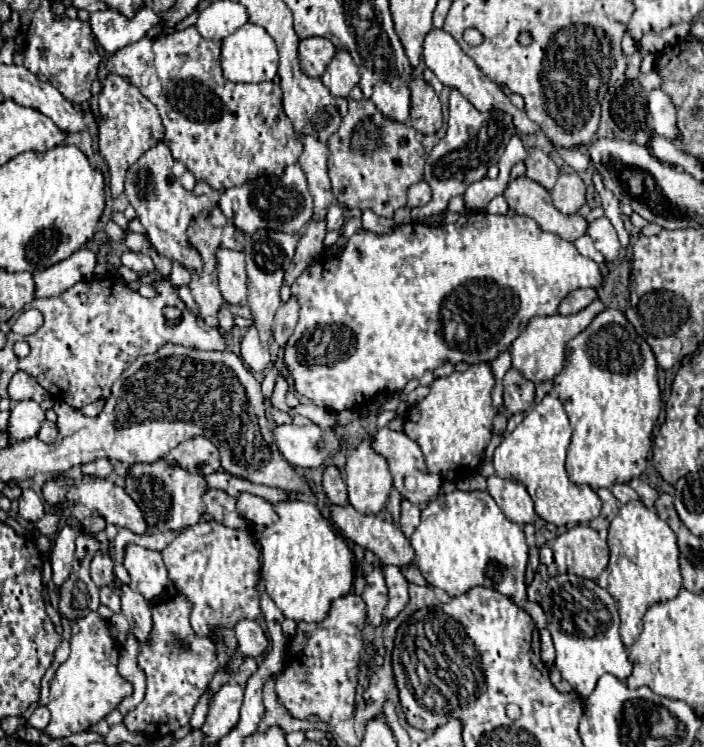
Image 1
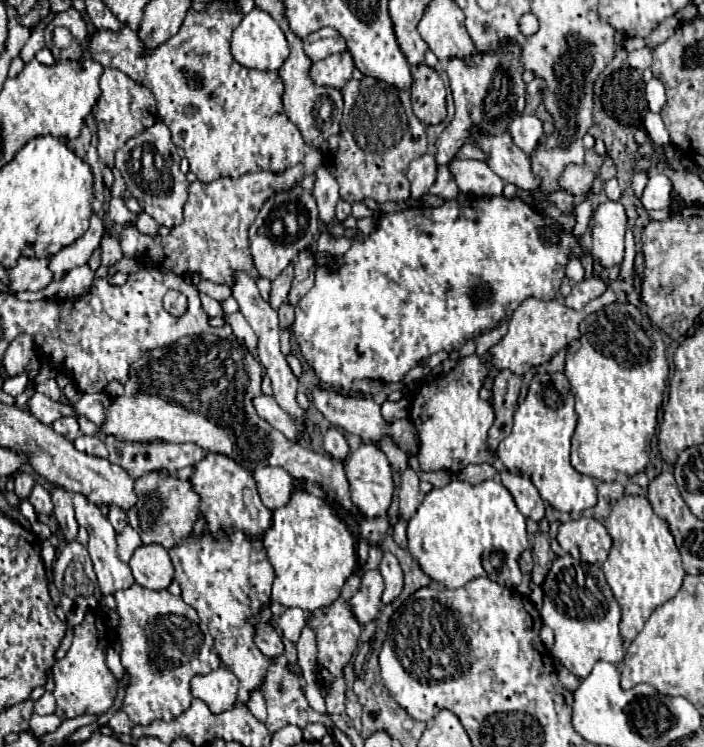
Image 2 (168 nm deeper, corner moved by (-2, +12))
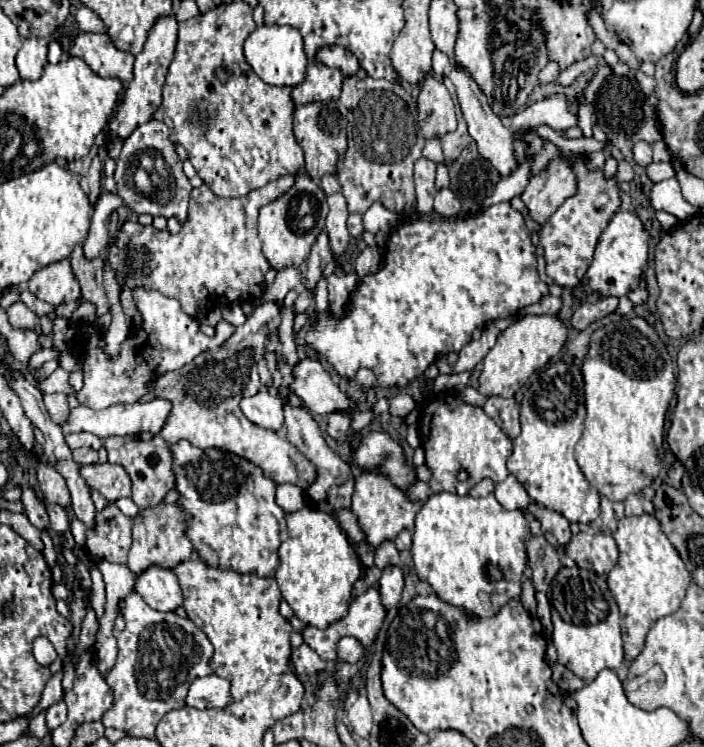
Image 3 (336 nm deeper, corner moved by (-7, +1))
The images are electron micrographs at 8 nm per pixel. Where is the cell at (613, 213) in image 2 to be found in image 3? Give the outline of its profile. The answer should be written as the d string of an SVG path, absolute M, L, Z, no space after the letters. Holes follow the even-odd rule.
M617 211L609 221L607 229L603 231L603 235L599 237L593 263L585 273L587 289L599 291L601 295L613 295L613 297L627 295L627 291L635 287L637 279L643 275L647 267L647 241L649 235L645 233L639 217L631 211Z

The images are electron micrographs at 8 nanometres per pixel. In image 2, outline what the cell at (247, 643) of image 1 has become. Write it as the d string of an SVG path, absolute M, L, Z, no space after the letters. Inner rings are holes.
M256 624L256 646L262 650L262 654L276 658L284 652L282 638L276 634L276 630L270 624Z

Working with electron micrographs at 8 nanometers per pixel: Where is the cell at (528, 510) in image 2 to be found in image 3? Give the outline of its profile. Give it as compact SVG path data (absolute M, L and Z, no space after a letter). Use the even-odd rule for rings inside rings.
M531 503L527 505L525 513L533 519L537 519L541 523L541 529L547 537L547 541L553 545L553 547L563 547L565 543L569 543L571 539L571 531L569 531L569 521L563 519L563 515L555 513L555 511L549 511L537 503Z

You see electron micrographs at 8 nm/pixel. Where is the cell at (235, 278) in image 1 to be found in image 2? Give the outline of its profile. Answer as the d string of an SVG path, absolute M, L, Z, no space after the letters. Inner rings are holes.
M236 272L236 284L232 286L232 296L236 298L236 302L240 304L240 312L244 314L244 318L248 320L250 328L256 332L258 336L258 360L260 364L266 368L266 374L270 376L272 380L272 388L274 388L274 398L276 402L280 404L282 410L286 410L294 420L300 420L304 422L304 410L298 406L296 402L296 376L292 374L288 362L286 362L286 356L280 352L280 322L278 322L278 312L270 308L268 302L262 300L258 288L256 288L256 282L246 276L244 272Z

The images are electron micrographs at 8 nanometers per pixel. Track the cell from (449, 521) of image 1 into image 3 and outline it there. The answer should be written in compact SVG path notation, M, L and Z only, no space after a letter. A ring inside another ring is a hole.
M435 493L425 501L415 519L413 569L443 601L479 617L491 617L509 599L521 595L521 577L527 567L527 537L527 515L519 509L503 509L493 493L479 499Z

